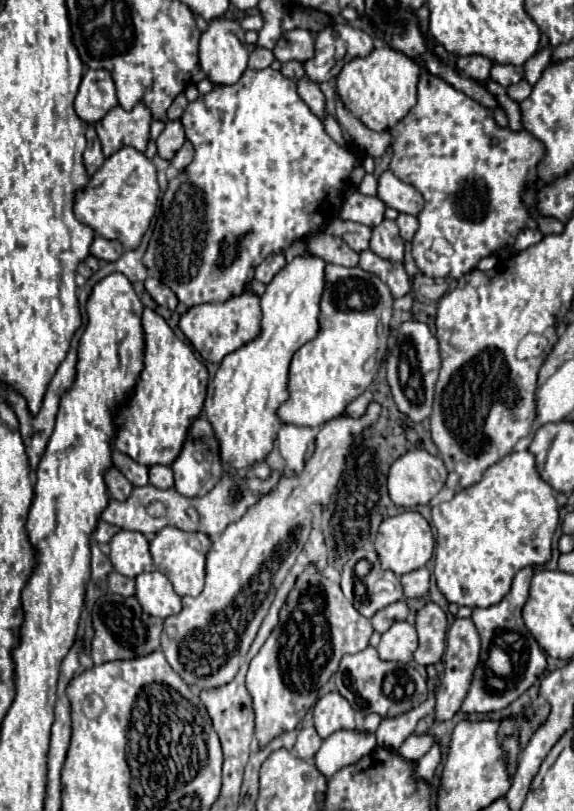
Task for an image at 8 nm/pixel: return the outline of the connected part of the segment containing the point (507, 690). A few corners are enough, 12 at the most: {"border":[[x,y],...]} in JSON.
{"border":[[522,568],[502,602],[474,608],[480,660],[464,714],[504,710],[544,672],[522,622]]}

